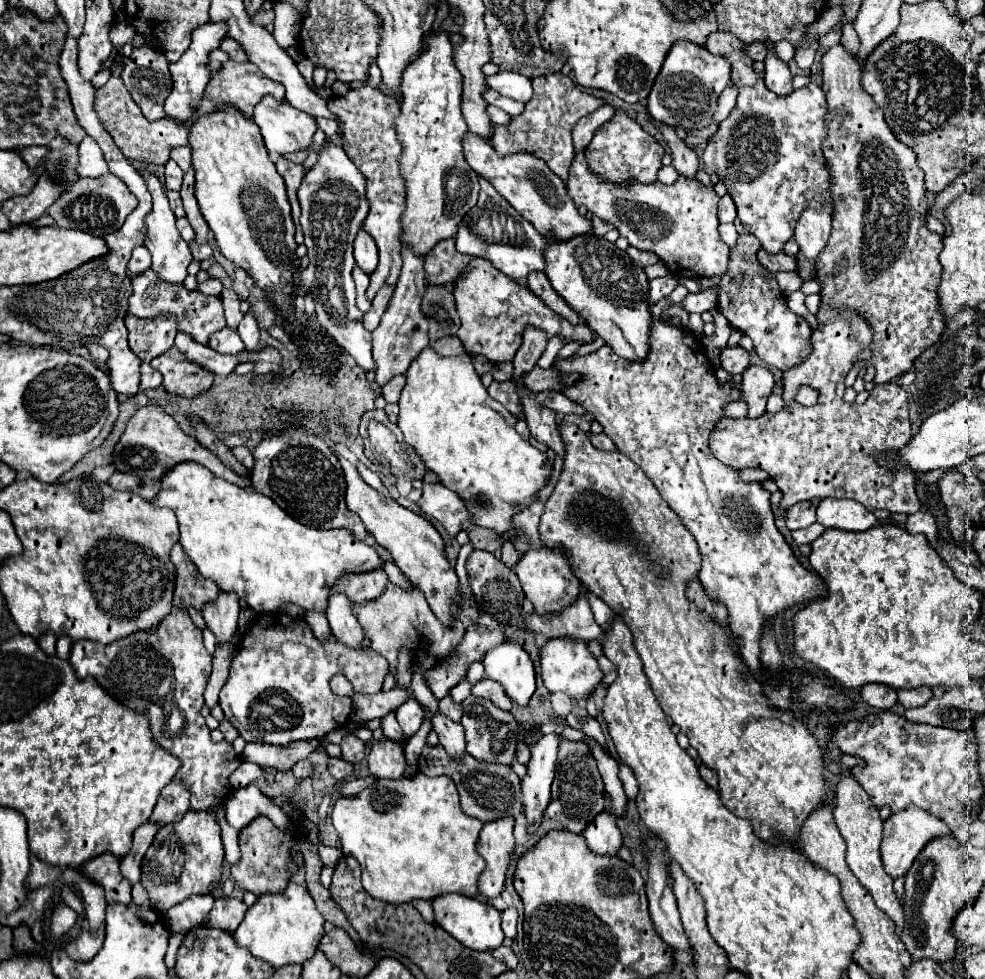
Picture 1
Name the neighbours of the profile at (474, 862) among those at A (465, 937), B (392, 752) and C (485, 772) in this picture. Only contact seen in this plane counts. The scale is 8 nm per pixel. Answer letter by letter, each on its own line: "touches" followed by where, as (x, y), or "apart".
A: touches (456, 894)
B: touches (390, 778)
C: touches (457, 794)

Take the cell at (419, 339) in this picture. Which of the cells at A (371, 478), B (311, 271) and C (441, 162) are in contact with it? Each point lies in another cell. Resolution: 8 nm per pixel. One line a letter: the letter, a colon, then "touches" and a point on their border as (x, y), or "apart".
A: apart
B: touches (371, 353)
C: touches (412, 251)

